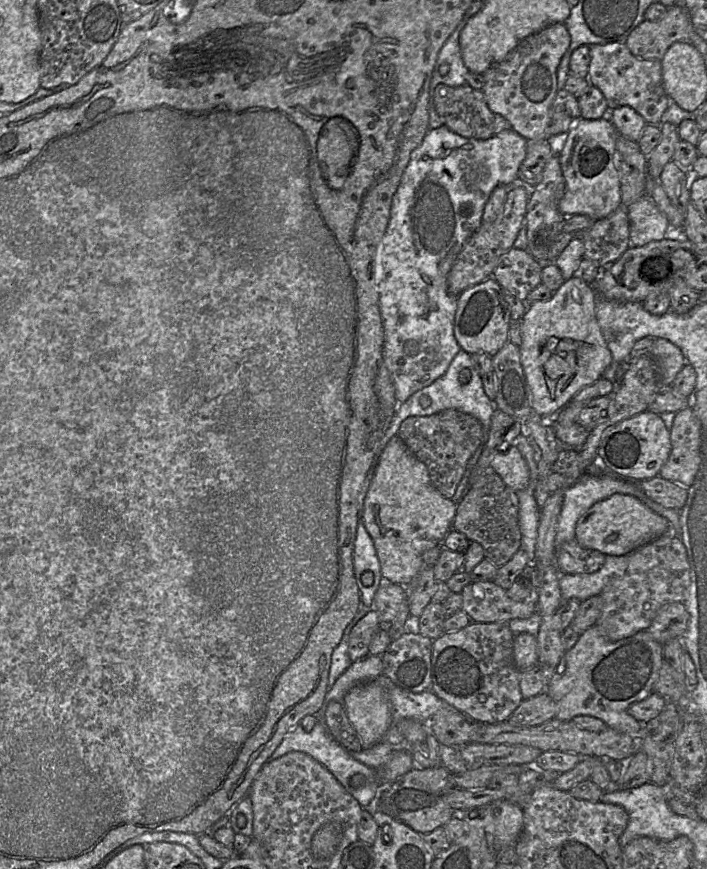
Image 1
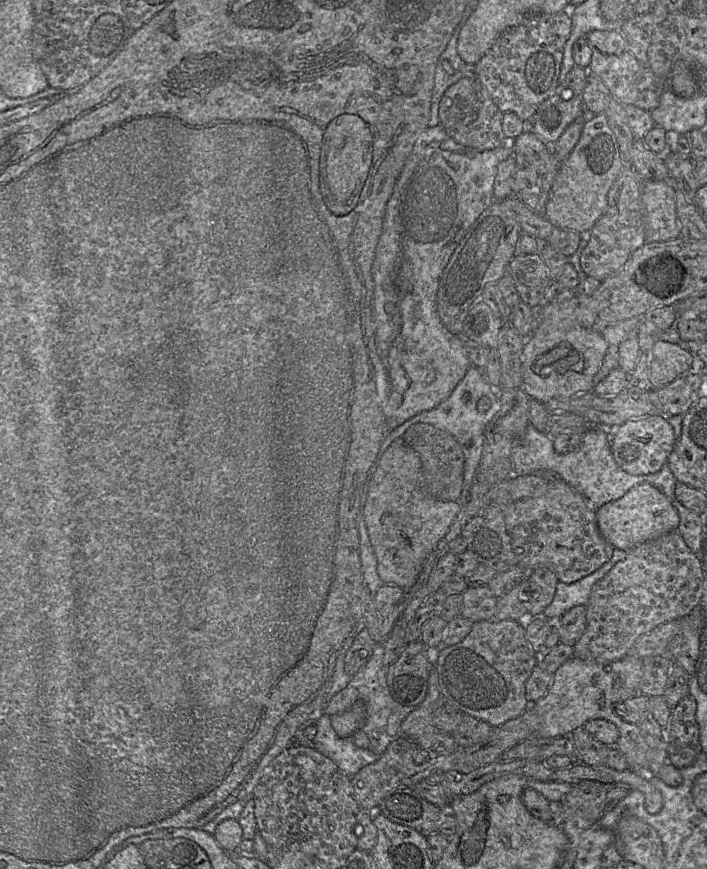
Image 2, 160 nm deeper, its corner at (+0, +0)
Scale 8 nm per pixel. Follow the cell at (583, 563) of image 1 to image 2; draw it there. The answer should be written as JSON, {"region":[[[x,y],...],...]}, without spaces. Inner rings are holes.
{"region":[[[562,479],[549,483],[546,492],[539,497],[515,500],[507,508],[505,522],[518,565],[529,572],[537,568],[548,568],[564,583],[576,582],[599,569],[611,559],[615,548],[599,531],[596,509],[580,492]]]}

